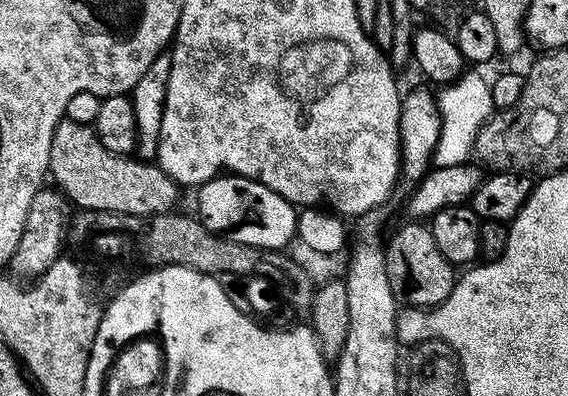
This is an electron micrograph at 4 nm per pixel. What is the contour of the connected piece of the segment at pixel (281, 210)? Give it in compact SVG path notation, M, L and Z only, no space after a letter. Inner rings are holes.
M231 172L221 173L203 183L196 194L198 219L216 235L224 235L238 244L257 246L268 251L283 251L284 245L298 234L298 210L278 192L253 178L241 178Z

